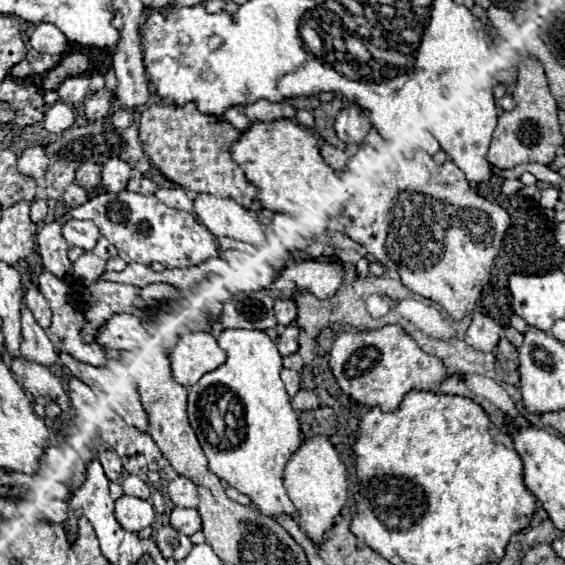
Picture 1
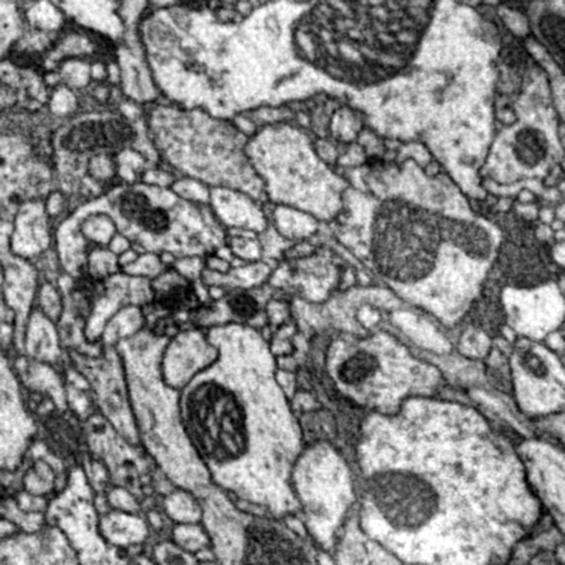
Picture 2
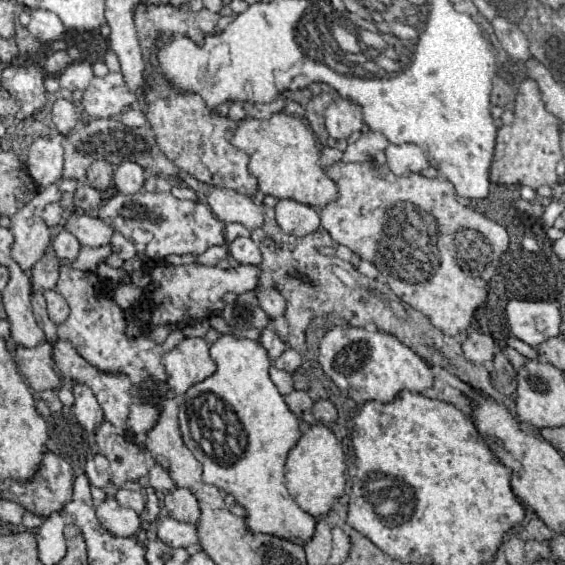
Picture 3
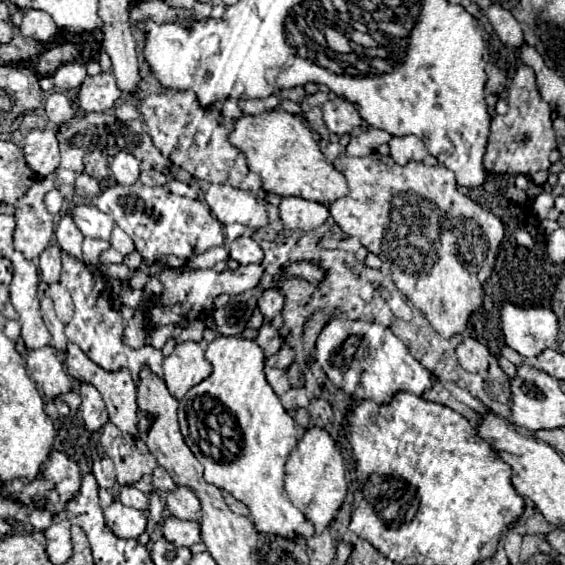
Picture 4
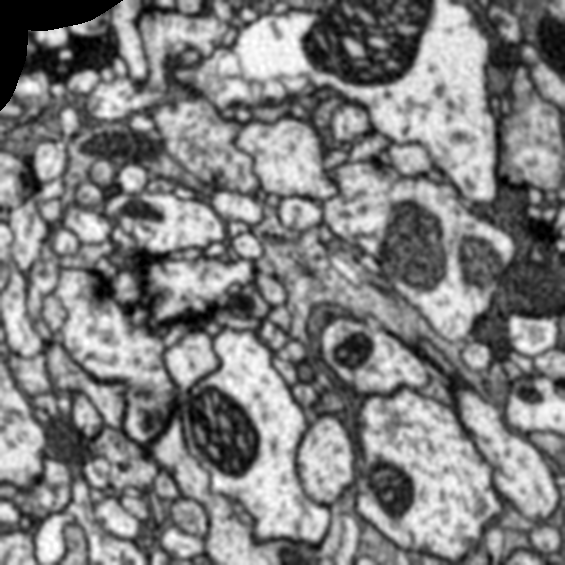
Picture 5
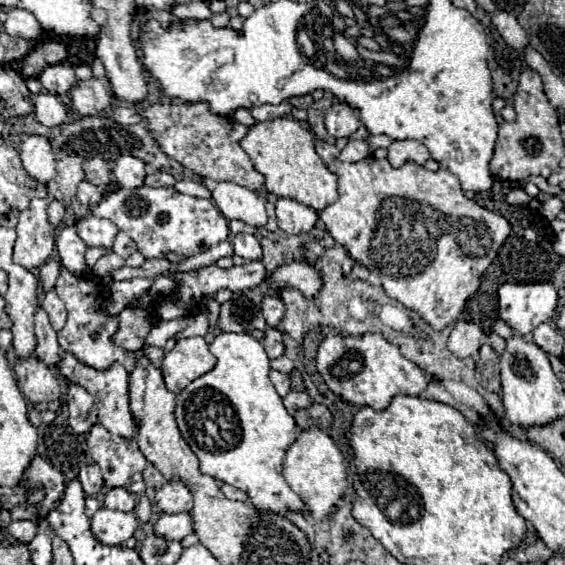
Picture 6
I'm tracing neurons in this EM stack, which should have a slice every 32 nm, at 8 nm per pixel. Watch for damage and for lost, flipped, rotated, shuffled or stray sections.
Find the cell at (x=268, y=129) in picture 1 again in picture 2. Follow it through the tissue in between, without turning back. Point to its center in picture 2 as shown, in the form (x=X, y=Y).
(x=284, y=155)

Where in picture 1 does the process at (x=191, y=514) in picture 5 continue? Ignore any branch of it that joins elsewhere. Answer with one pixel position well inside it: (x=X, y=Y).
(x=182, y=491)

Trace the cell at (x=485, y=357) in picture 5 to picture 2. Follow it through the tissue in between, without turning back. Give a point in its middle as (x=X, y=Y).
(x=476, y=344)

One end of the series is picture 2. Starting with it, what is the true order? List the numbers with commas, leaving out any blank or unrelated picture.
2, 1, 6, 4, 3, 5

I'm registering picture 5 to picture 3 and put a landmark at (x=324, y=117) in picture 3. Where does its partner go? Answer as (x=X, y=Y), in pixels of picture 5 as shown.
(x=331, y=121)

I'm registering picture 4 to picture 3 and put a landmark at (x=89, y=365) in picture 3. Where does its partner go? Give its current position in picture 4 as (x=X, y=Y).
(x=96, y=368)

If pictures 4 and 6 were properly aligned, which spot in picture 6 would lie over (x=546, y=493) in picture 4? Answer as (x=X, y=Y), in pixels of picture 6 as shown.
(x=546, y=516)

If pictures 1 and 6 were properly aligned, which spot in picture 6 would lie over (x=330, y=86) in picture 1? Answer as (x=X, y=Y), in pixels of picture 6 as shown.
(x=321, y=86)

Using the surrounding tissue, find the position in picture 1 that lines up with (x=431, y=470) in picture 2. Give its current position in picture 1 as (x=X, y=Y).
(x=427, y=470)

